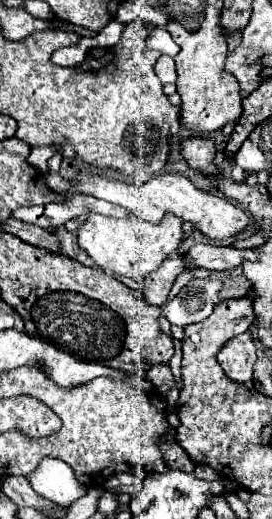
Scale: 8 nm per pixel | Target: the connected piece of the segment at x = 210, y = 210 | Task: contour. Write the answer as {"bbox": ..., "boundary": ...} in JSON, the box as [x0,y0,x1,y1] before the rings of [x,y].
{"bbox":[45,171,251,241],"boundary":[[[47,171],[45,173],[45,181],[53,191],[59,191],[63,195],[67,191],[73,191],[73,193],[83,191],[85,195],[95,195],[95,197],[105,199],[109,203],[121,205],[127,211],[143,217],[149,223],[161,223],[161,219],[167,213],[171,213],[171,215],[179,217],[183,223],[189,221],[195,229],[199,229],[207,239],[213,239],[213,241],[225,241],[225,239],[231,239],[231,237],[239,235],[241,231],[245,231],[245,227],[251,221],[245,211],[241,211],[239,207],[235,207],[233,203],[229,203],[223,197],[217,197],[217,195],[211,195],[211,193],[205,193],[205,191],[197,189],[185,175],[179,175],[179,173],[157,175],[157,177],[149,179],[145,185],[141,185],[141,187],[135,187],[135,185],[123,183],[123,181],[115,181],[115,179],[107,179],[107,177],[103,177],[103,175],[95,173],[95,171],[81,173],[77,183],[65,181],[63,177],[59,177],[57,171]]]}

